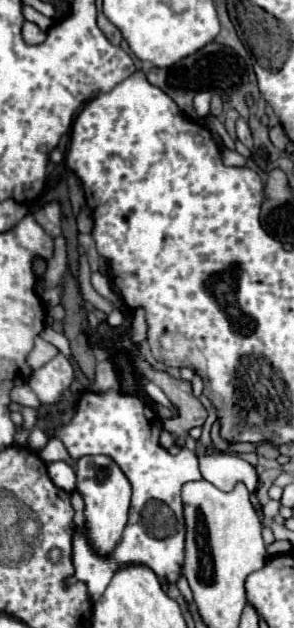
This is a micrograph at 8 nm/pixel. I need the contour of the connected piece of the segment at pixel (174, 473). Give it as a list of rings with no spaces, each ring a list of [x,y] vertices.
[[[107,390],[101,394],[95,392],[83,392],[83,402],[77,404],[75,408],[75,416],[71,418],[71,422],[67,426],[59,426],[59,428],[45,428],[47,438],[59,438],[69,456],[77,462],[81,456],[93,456],[93,454],[105,454],[109,456],[127,476],[127,480],[131,482],[133,488],[133,496],[131,496],[131,510],[129,510],[129,522],[125,526],[125,534],[121,544],[115,548],[115,556],[101,560],[99,556],[93,554],[93,549],[85,538],[85,529],[77,530],[72,541],[72,560],[75,566],[75,578],[85,582],[87,592],[89,592],[89,600],[97,602],[99,596],[105,592],[107,584],[113,578],[113,572],[125,564],[145,564],[149,566],[159,578],[163,578],[165,582],[175,582],[181,566],[183,566],[183,548],[185,548],[185,522],[183,522],[183,504],[181,504],[181,486],[189,480],[201,480],[201,472],[197,466],[197,456],[187,450],[181,448],[175,456],[169,454],[161,444],[159,444],[159,434],[163,430],[161,418],[139,398],[133,398],[129,394],[121,394],[119,390]]]

